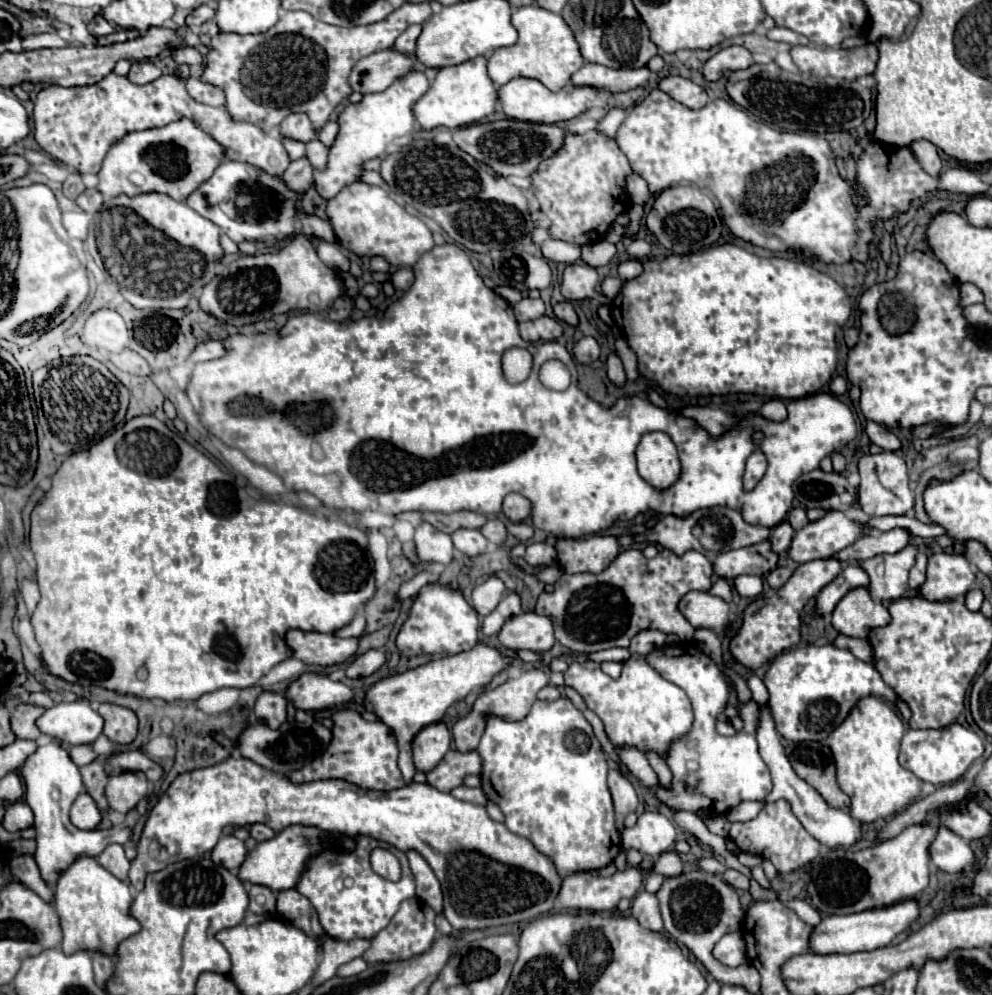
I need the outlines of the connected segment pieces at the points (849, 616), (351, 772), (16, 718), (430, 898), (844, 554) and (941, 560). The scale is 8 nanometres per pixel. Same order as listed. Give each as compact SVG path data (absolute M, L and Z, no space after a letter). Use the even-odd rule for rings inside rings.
M854 588L848 592L832 612L832 626L852 638L868 638L870 630L886 626L890 614L886 606L872 600L866 588Z
M338 710L332 716L332 740L326 752L314 762L306 764L300 770L284 774L292 784L306 784L316 780L346 780L364 790L396 790L404 786L402 772L398 768L398 740L382 722L366 722L354 710Z
M18 704L12 712L12 732L22 740L38 740L40 728L36 726L36 720L44 714L42 706L32 704Z
M408 852L408 862L416 874L416 882L420 884L416 886L416 896L422 898L436 914L442 914L442 890L432 868L418 852Z
M894 528L888 532L866 532L854 544L840 550L836 556L842 562L860 562L878 554L896 554L912 542L912 534L906 528Z
M938 552L928 556L926 582L918 592L928 602L948 602L966 596L974 582L976 574L962 554Z

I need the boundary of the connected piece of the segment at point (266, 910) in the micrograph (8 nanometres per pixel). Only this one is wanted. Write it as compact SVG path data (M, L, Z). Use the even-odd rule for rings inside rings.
M250 886L248 898L250 898L248 912L264 914L264 916L274 916L276 914L276 896L274 896L274 892L270 888Z

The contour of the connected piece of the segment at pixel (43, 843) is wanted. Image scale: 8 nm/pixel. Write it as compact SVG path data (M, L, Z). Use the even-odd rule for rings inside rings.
M50 740L48 744L40 744L36 748L34 754L30 754L26 758L26 762L20 766L20 778L24 782L26 788L26 804L32 808L34 812L34 830L36 830L36 864L44 876L44 880L48 884L56 882L56 876L68 868L68 864L72 864L72 860L80 854L86 856L98 856L108 844L126 844L132 826L136 824L136 820L146 812L146 806L150 802L150 794L144 796L144 800L126 816L122 816L122 820L112 822L112 828L108 830L78 830L76 826L70 824L68 820L68 810L70 804L74 802L74 798L80 794L82 788L82 776L78 766L72 762L70 752L58 742L58 740Z

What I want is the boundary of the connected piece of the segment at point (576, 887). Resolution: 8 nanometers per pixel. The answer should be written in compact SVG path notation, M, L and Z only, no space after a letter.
M628 866L610 878L594 878L586 872L576 872L562 880L558 902L566 910L614 910L620 898L632 900L642 886L642 870Z

